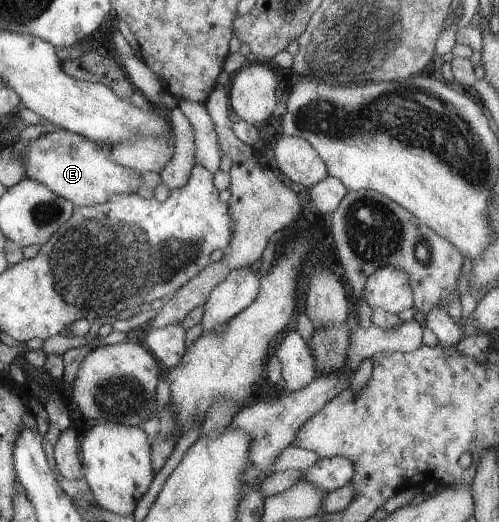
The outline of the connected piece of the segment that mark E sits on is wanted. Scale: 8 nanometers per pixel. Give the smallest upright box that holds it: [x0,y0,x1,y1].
[22,128,143,206]

